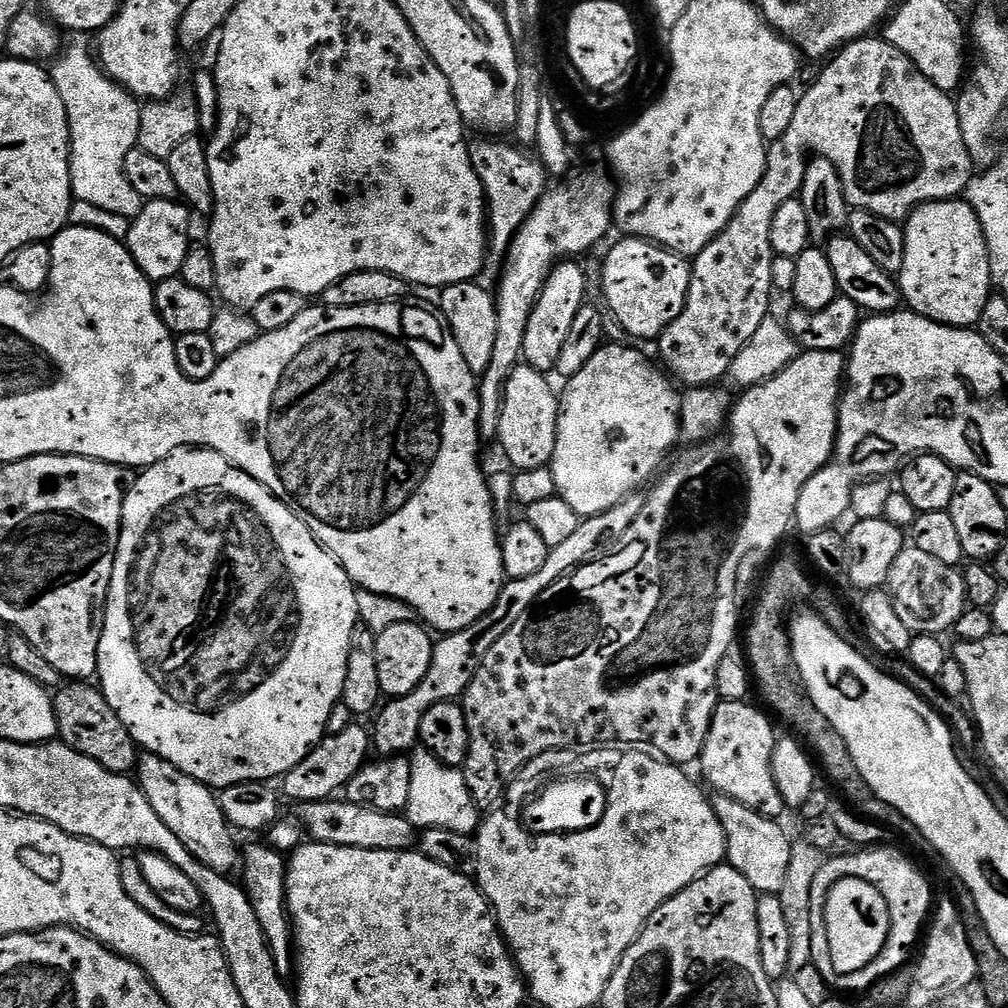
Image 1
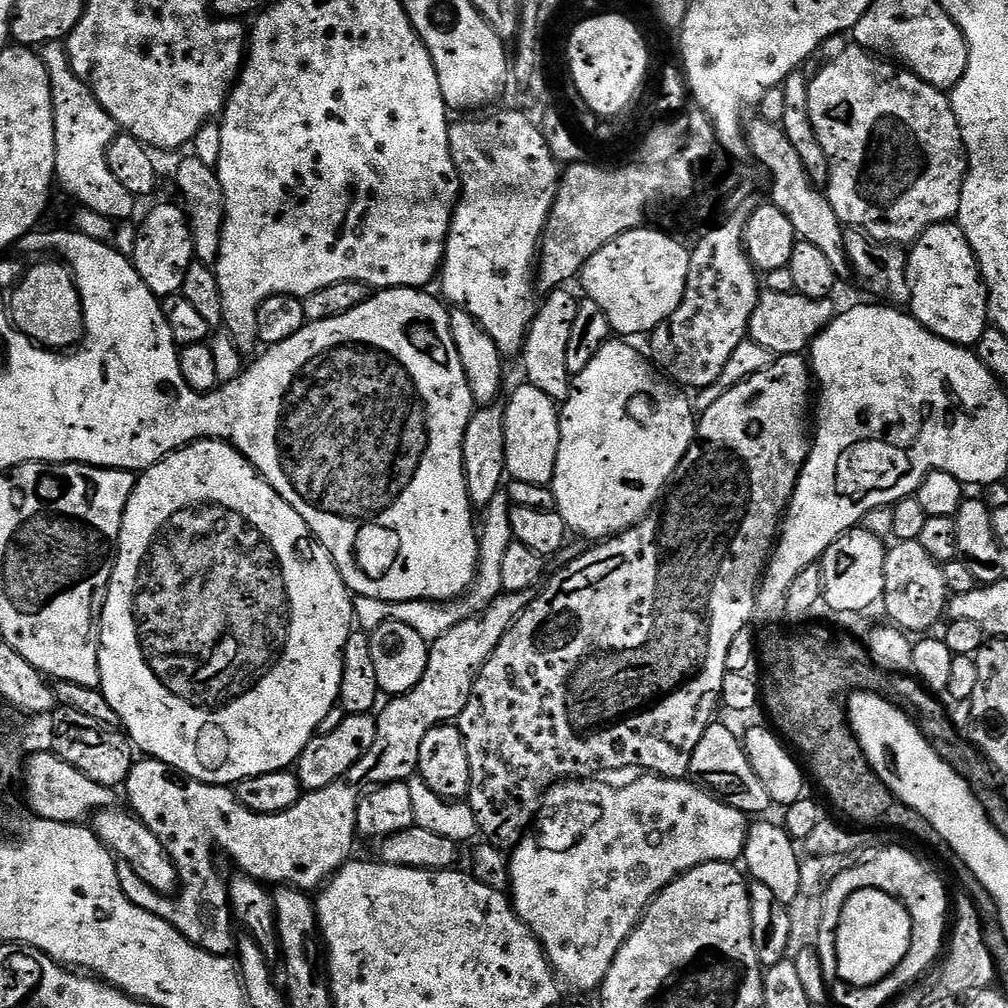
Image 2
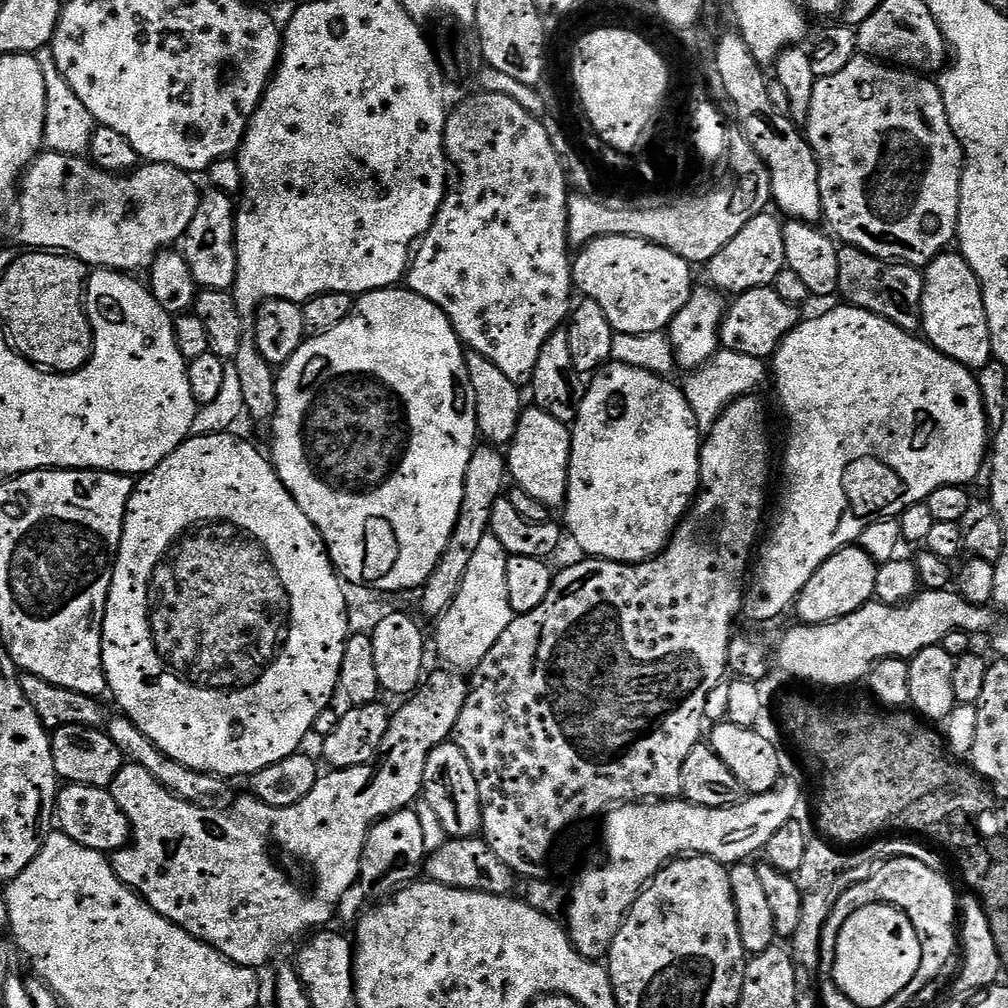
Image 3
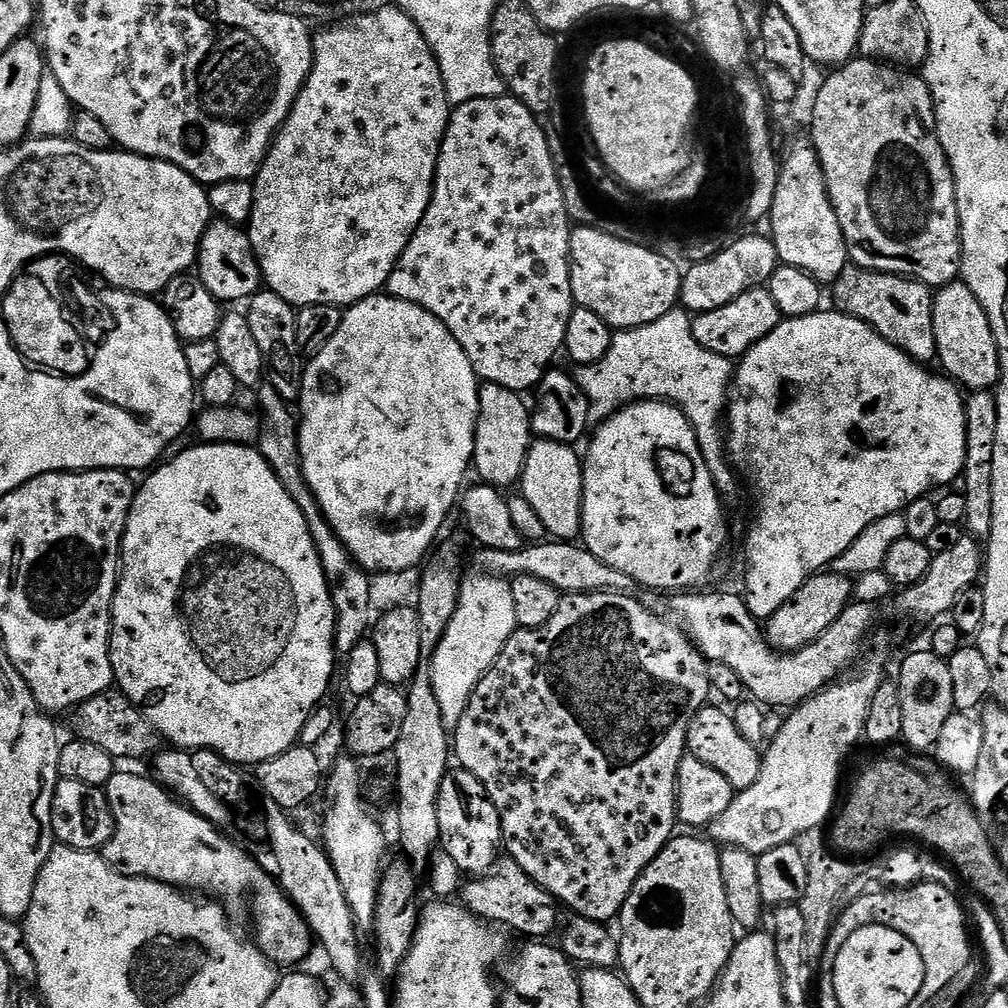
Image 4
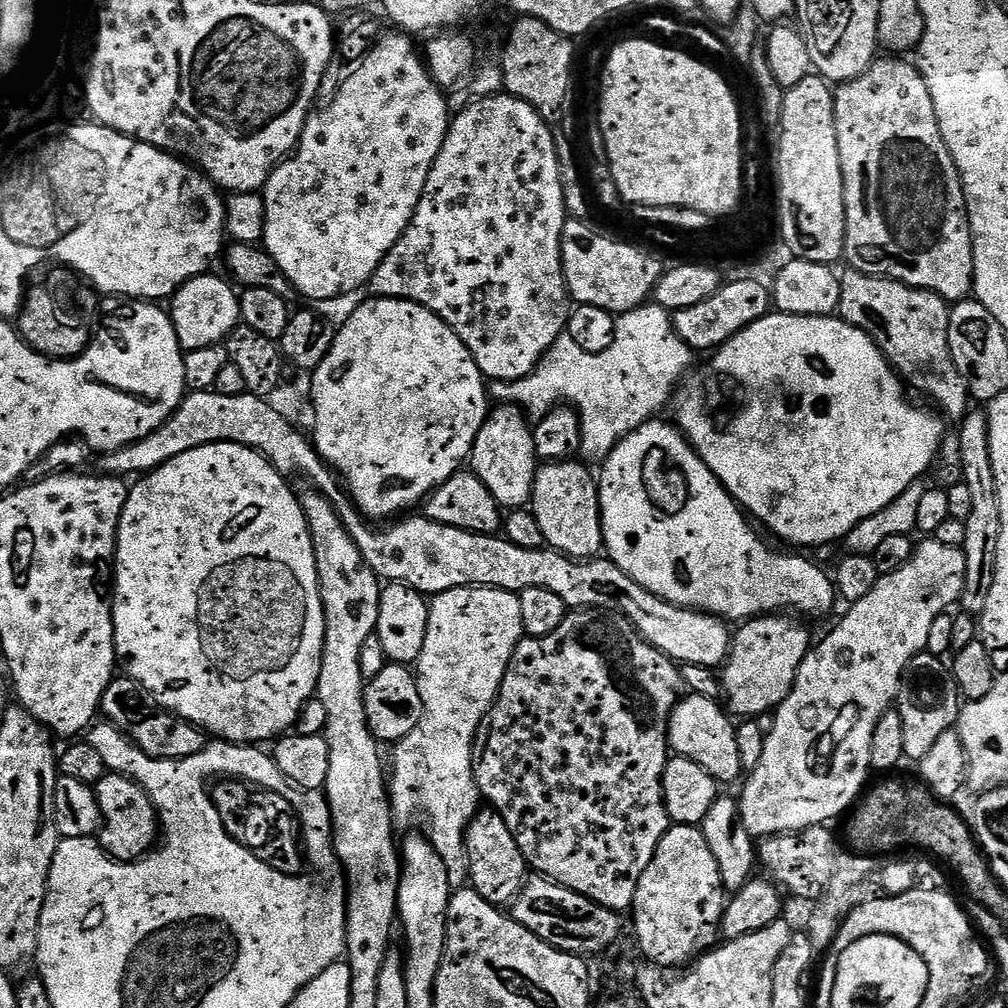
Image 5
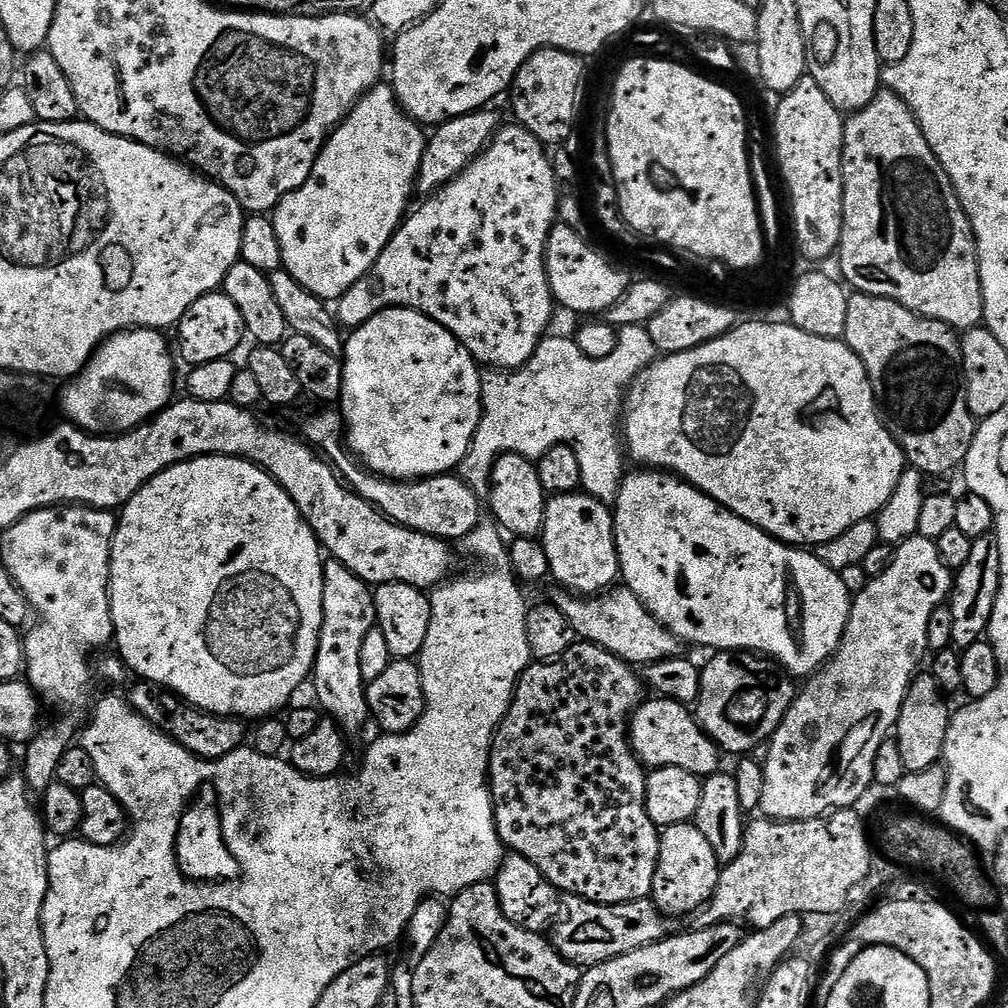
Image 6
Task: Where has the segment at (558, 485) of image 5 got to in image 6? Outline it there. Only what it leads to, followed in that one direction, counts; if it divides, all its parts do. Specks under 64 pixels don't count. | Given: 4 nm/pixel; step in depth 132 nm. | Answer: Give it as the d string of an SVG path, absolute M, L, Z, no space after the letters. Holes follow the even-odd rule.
M583 490L548 496L547 502L542 543L546 558L550 558L551 579L577 594L599 594L611 589L621 579L613 509Z

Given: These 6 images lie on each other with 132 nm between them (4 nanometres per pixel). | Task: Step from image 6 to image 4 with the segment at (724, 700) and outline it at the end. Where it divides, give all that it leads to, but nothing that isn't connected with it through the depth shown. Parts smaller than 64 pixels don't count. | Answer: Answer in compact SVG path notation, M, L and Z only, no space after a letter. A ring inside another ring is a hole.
M825 570L812 576L796 592L794 598L790 598L778 609L766 622L766 635L768 643L773 648L785 653L796 652L800 648L806 647L810 642L814 642L822 635L827 628L834 626L834 622L842 613L848 609L848 605L854 600L854 584L849 577L846 577L835 570Z

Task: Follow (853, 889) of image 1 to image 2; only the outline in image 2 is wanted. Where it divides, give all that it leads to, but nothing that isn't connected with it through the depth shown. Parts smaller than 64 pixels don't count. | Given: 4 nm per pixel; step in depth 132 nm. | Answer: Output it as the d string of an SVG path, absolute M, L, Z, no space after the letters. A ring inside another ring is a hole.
M867 888L850 894L840 914L837 928L837 966L839 979L854 988L869 988L902 962L910 948L912 919L899 900L882 890Z

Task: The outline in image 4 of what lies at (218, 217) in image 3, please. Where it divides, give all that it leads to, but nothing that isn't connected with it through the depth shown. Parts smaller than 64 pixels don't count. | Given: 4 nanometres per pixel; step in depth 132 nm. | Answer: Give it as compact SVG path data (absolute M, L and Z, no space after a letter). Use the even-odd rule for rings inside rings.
M223 218L213 219L200 243L200 252L196 256L195 267L200 281L221 302L227 300L247 301L262 288L260 263L254 254L247 231L239 224L233 224Z

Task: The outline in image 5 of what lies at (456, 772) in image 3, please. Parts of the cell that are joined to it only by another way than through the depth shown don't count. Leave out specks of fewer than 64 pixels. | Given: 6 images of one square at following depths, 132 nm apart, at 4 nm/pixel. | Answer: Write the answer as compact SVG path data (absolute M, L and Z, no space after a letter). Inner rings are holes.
M495 810L484 811L477 811L464 836L464 855L468 862L467 879L470 881L470 887L479 896L486 898L486 902L508 906L526 883L526 877L530 872L528 861L525 860L522 850L518 850L514 834L510 834L506 822L502 822L500 815Z

